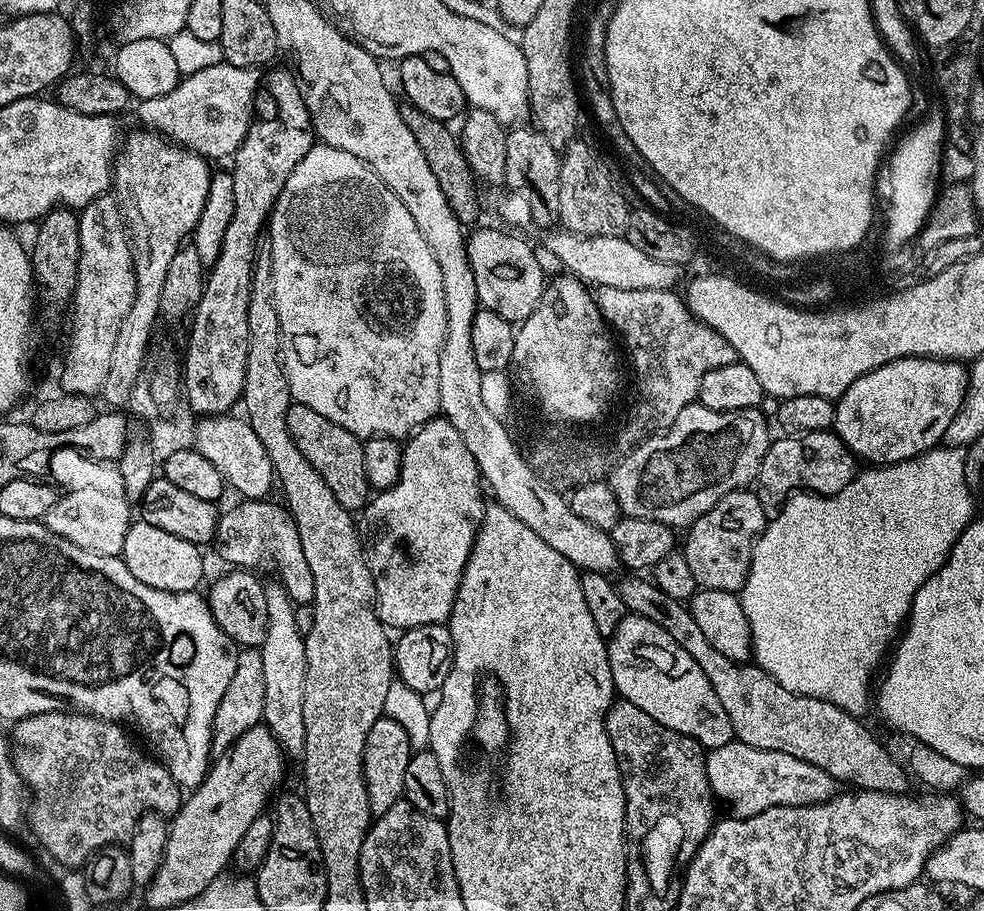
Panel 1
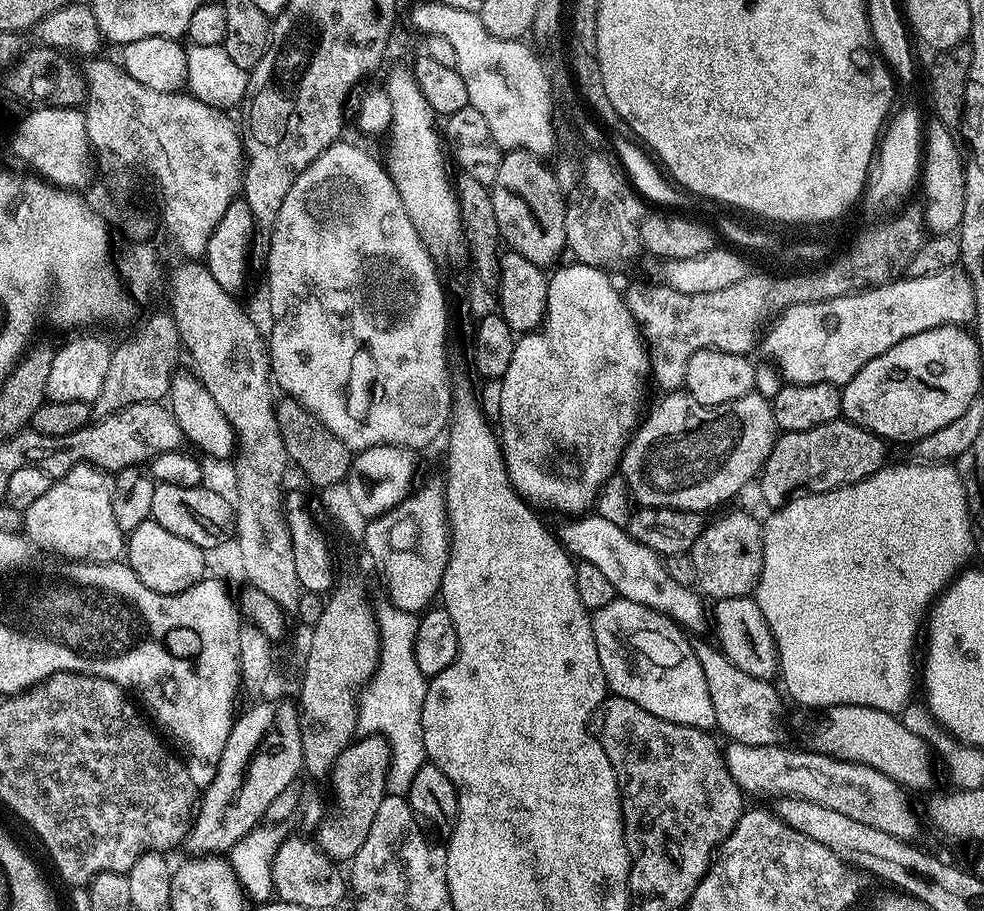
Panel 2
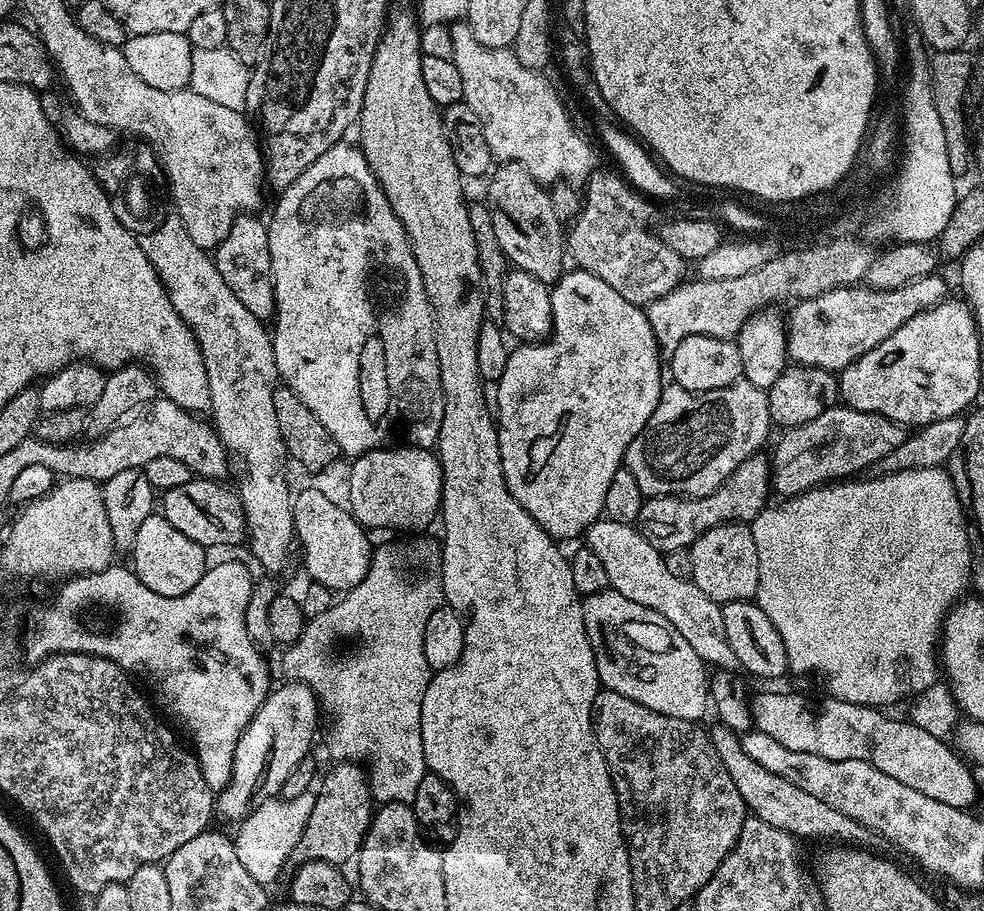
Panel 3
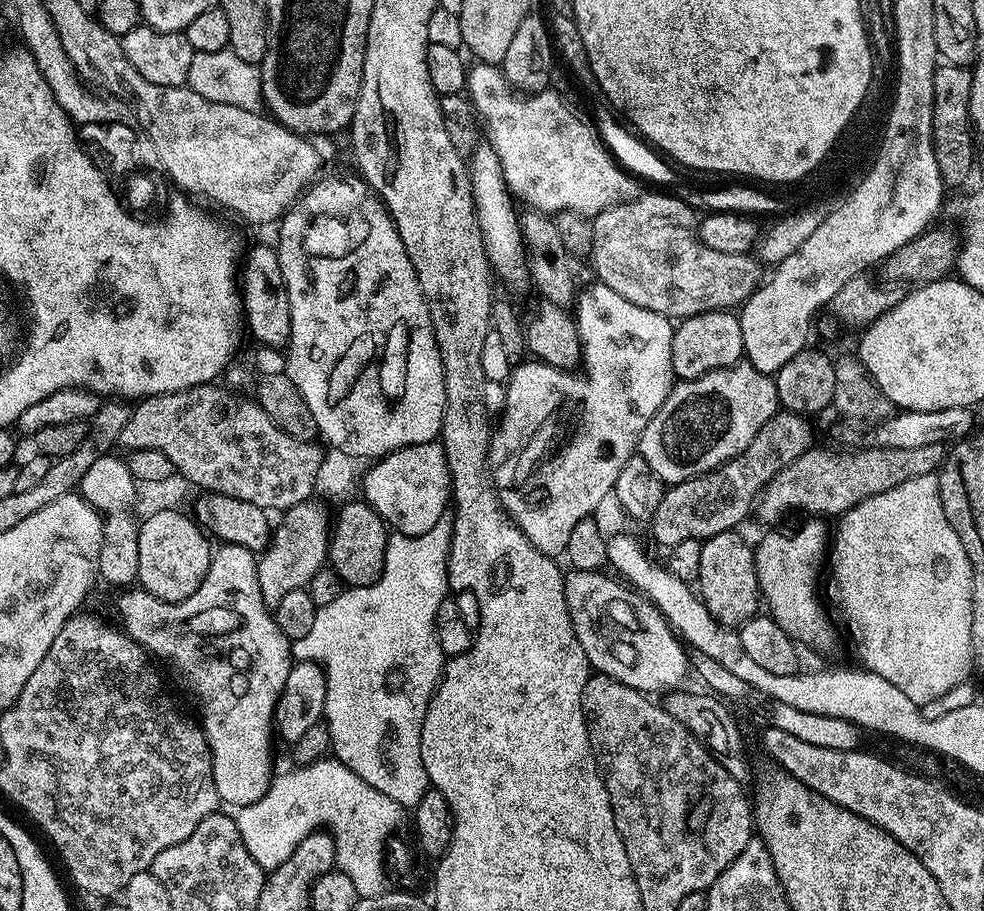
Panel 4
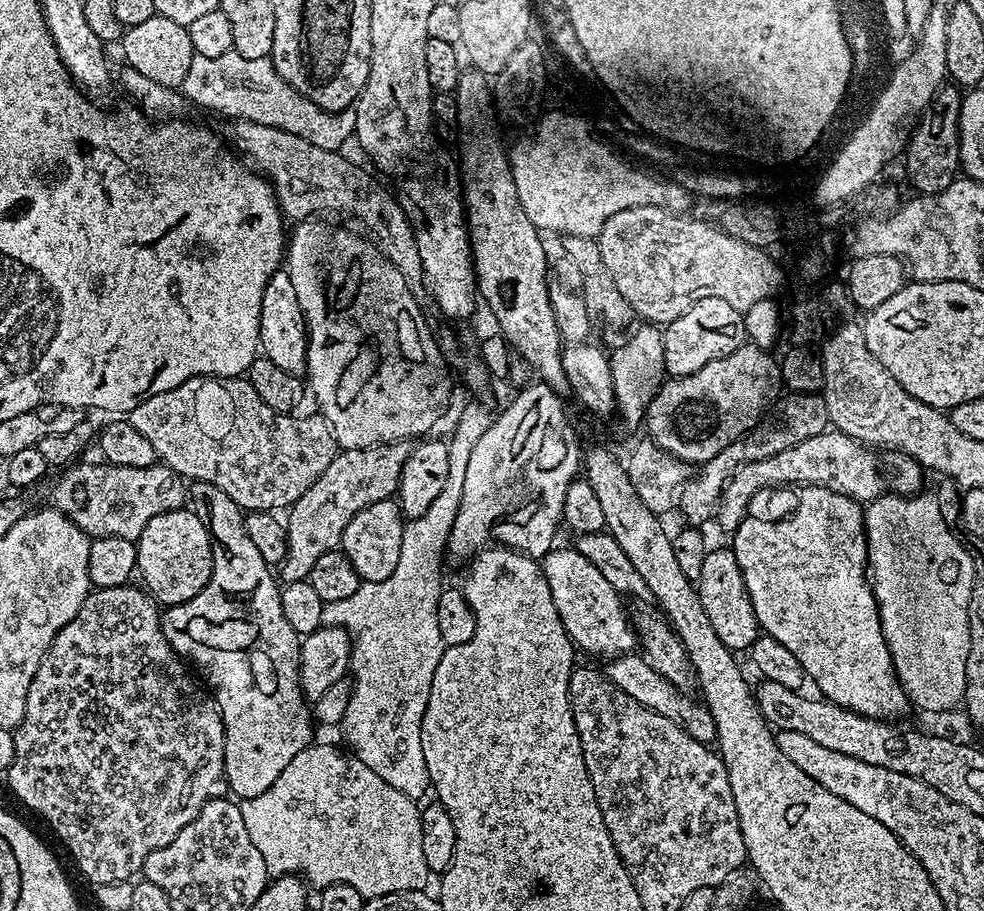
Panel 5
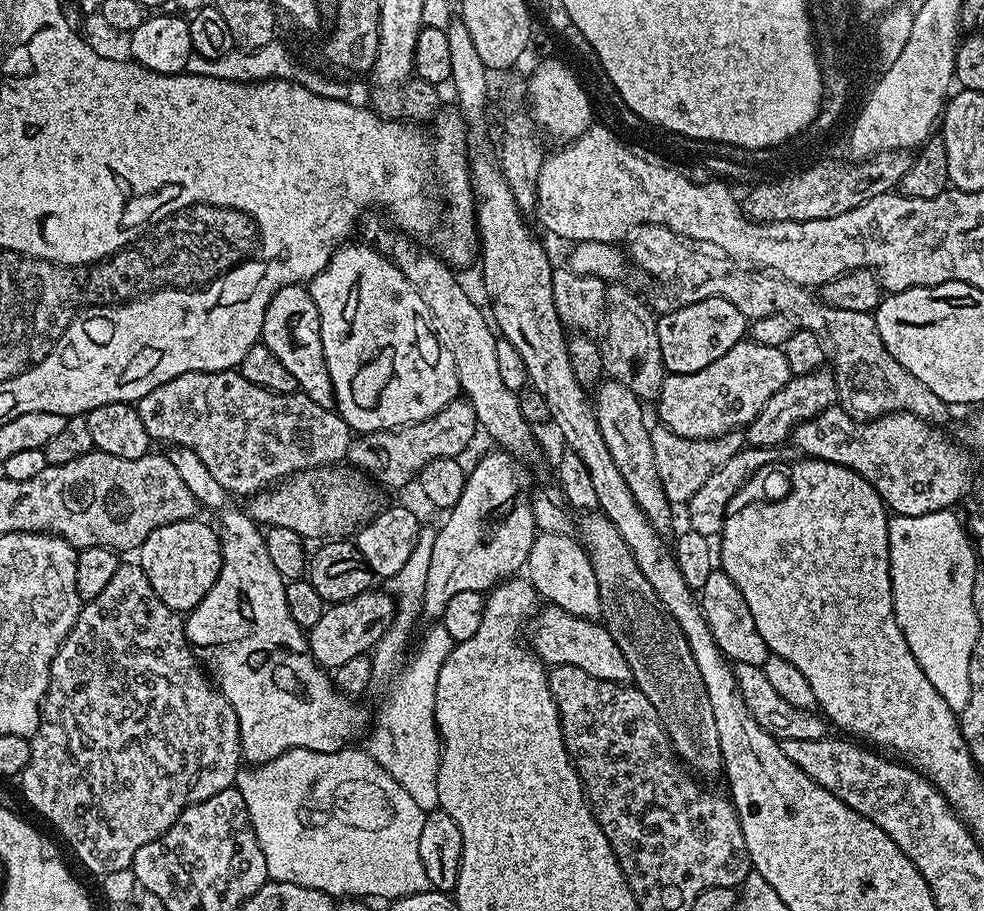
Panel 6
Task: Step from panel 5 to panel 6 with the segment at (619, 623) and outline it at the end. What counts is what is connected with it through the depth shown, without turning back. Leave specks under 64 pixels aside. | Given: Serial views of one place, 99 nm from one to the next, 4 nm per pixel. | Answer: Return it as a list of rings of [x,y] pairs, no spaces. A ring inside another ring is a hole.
[[[540,532],[530,546],[526,579],[541,601],[587,620],[599,617],[598,580],[594,578],[594,568],[579,539]]]

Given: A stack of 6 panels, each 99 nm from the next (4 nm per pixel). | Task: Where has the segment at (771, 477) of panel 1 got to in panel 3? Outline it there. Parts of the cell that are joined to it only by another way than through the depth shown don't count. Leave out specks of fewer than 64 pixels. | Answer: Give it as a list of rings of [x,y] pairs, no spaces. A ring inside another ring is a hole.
[[[833,406],[810,422],[787,429],[783,435],[776,449],[770,452],[772,488],[780,498],[791,498],[829,482],[867,473],[864,472],[867,468],[875,469],[890,450],[902,446],[906,432],[901,425],[882,414]]]

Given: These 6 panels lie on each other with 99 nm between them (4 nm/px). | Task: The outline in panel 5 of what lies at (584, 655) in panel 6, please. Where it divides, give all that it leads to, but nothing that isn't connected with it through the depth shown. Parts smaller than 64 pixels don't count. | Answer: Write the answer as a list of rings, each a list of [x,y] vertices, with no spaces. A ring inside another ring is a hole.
[[[643,655],[617,656],[609,659],[607,664],[608,680],[614,682],[614,686],[618,686],[618,690],[626,690],[626,694],[630,694],[630,698],[634,698],[634,702],[642,702],[642,706],[662,714],[662,718],[670,718],[670,722],[674,722],[679,728],[686,730],[686,734],[690,734],[690,738],[694,738],[698,742],[711,745],[715,741],[716,727],[708,707],[699,699],[691,700],[687,691],[675,688],[673,684],[666,682],[666,678],[662,678],[647,664]]]

